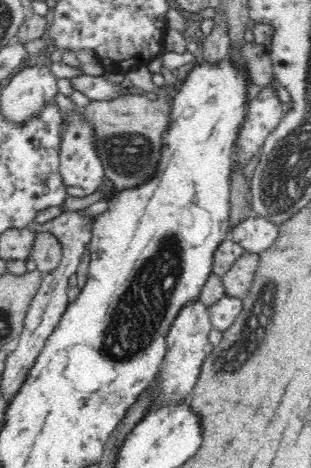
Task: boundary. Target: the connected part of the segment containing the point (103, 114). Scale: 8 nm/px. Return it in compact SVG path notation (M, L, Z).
M128 95L128 97L120 97L114 101L90 101L86 107L86 115L90 125L96 131L96 143L98 143L98 153L100 159L106 167L106 179L110 179L116 185L116 191L130 191L136 187L142 187L142 183L152 181L160 169L160 159L164 153L164 133L168 129L170 123L170 103L160 95L158 101L150 101L148 97L140 97L140 95Z

